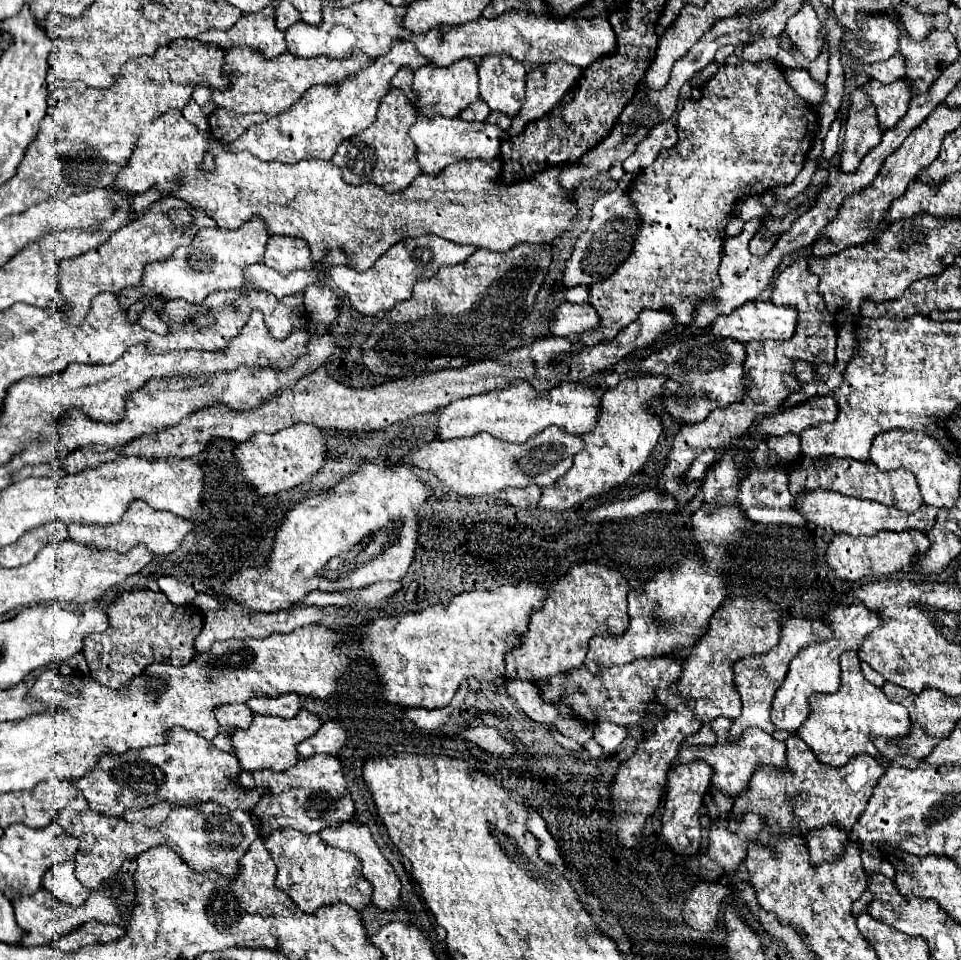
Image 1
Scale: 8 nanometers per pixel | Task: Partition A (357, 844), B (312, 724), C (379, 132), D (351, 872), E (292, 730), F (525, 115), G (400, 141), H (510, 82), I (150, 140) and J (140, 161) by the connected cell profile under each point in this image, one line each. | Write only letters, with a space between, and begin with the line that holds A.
A
B E
C G
D
F
H
I J

